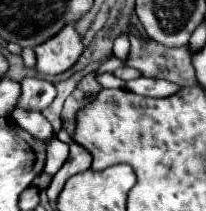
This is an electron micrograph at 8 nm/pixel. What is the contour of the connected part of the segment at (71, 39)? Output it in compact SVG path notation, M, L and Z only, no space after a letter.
M64 26L56 38L50 38L48 42L42 42L40 46L34 48L36 52L36 70L40 74L60 74L68 70L78 56L82 54L84 44L80 34L76 32L74 26Z

